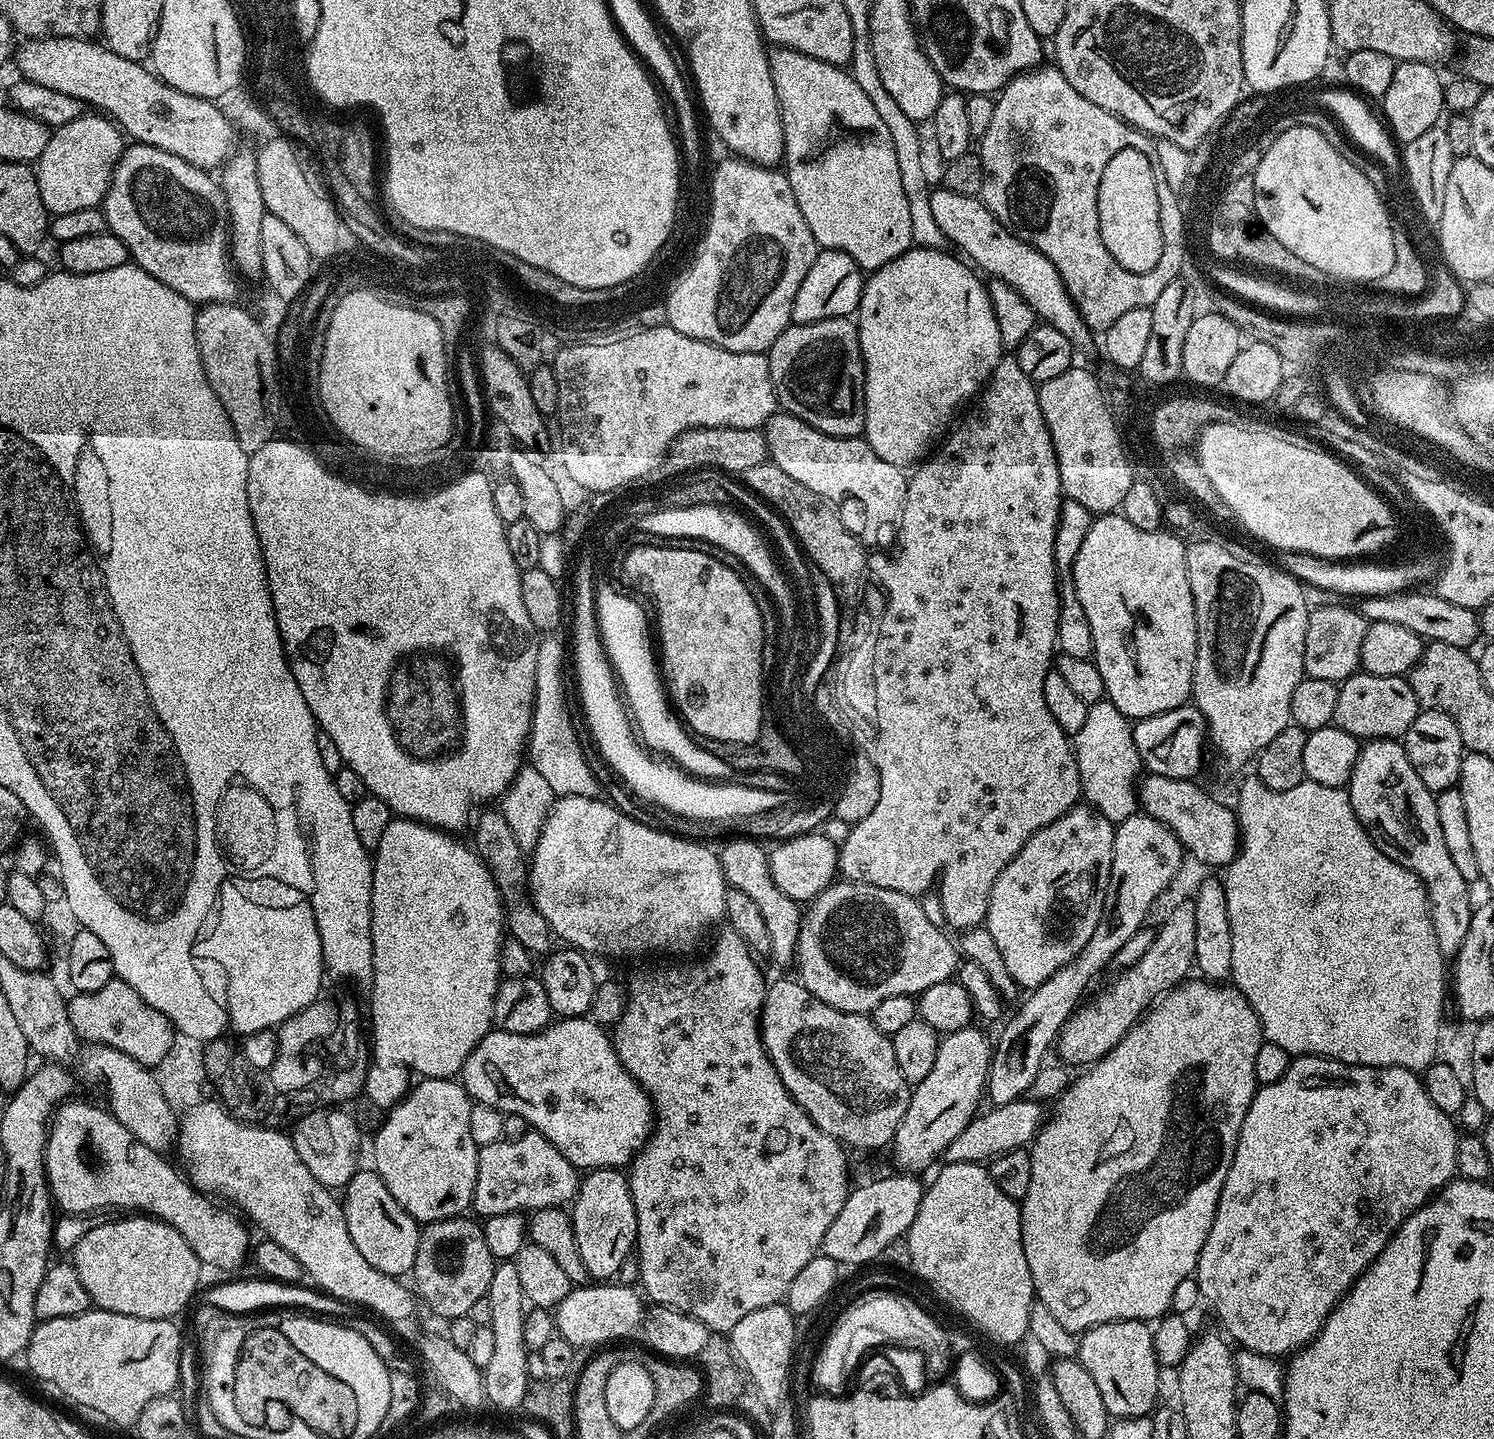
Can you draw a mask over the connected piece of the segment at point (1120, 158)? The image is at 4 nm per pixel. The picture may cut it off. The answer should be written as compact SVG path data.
M1131 148L1110 158L1098 186L1098 220L1105 244L1161 244L1160 184L1151 156Z

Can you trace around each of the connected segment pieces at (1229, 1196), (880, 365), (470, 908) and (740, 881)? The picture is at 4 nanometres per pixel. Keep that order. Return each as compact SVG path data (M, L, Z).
M1297 1056L1289 1063L1286 1074L1278 1078L1278 1082L1257 1087L1246 1110L1230 1170L1226 1170L1226 1178L1222 1182L1210 1234L1206 1234L1206 1242L1200 1251L1194 1273L1194 1281L1200 1287L1201 1294L1208 1299L1209 1306L1216 1311L1221 1326L1225 1328L1223 1331L1233 1341L1236 1339L1241 1349L1275 1358L1291 1357L1307 1346L1323 1328L1326 1318L1336 1303L1348 1293L1352 1283L1388 1245L1388 1240L1400 1229L1404 1219L1427 1204L1435 1193L1457 1175L1455 1152L1458 1131L1452 1125L1452 1120L1449 1113L1438 1110L1438 1106L1430 1102L1423 1079L1409 1068L1371 1068L1361 1064L1343 1064L1324 1056Z
M915 246L909 248L907 252L903 252L901 256L890 262L886 262L886 266L876 269L865 279L864 289L860 295L860 306L854 313L854 323L860 339L860 353L864 359L864 399L862 401L864 430L862 436L868 441L874 454L878 454L878 458L883 458L885 462L890 462L899 468L907 469L908 464L912 464L911 466L919 465L929 455L930 449L945 435L946 429L953 423L952 415L960 407L963 409L979 393L980 389L987 384L994 366L998 366L998 362L1002 359L998 320L994 318L994 310L988 298L985 281L983 279L980 281L974 274L976 272L959 255L956 256L951 256L948 250L938 248Z
M394 818L386 826L386 831L382 834L382 842L374 850L374 859L372 861L372 978L370 987L372 987L372 1056L371 1059L377 1064L386 1066L400 1066L411 1070L413 1073L421 1072L419 1075L424 1078L445 1081L449 1078L456 1078L461 1075L466 1058L482 1042L482 1038L493 1027L492 1003L496 1000L496 988L500 985L502 973L500 970L500 949L506 939L506 905L500 892L496 889L496 880L490 874L490 870L484 864L483 860L476 855L475 851L467 843L456 840L455 835L449 834L438 828L431 828L428 824L422 824L419 820L405 820L403 818Z
M737 838L727 841L721 848L724 849L719 849L718 855L725 885L746 894L746 898L751 898L758 905L762 922L766 922L766 934L770 938L771 959L776 959L780 964L791 965L796 954L802 915L801 905L786 894L782 894L778 886L774 886L774 880L768 869L768 852L763 843L752 838Z

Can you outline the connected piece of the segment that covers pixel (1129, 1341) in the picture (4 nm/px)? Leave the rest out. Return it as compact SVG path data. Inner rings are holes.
M1115 1320L1088 1328L1078 1340L1080 1365L1094 1378L1109 1417L1147 1416L1157 1407L1162 1365L1156 1358L1153 1329L1142 1320Z

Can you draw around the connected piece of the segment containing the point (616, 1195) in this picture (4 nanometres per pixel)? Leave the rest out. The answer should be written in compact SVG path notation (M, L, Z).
M594 1168L579 1181L576 1198L571 1201L570 1215L574 1242L589 1277L608 1282L619 1277L624 1260L633 1255L636 1246L636 1211L630 1194L628 1177L619 1168Z

